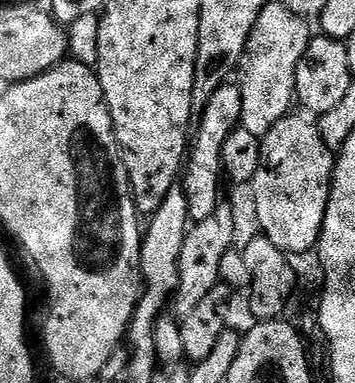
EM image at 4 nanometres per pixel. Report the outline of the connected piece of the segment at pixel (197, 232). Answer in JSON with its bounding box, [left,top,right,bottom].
[173,205,235,316]

